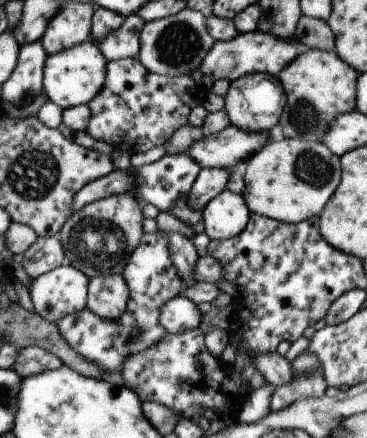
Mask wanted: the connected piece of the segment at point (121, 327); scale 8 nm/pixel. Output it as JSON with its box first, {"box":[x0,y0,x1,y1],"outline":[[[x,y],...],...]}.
{"box":[56,230,183,373],"outline":[[[159,230],[151,234],[143,233],[139,246],[135,246],[134,252],[131,252],[121,276],[128,289],[128,300],[125,312],[119,318],[103,320],[85,307],[77,314],[63,316],[56,324],[59,336],[71,350],[75,350],[87,362],[99,366],[100,370],[113,373],[119,373],[127,354],[137,354],[163,338],[165,332],[157,322],[159,308],[183,290],[178,272],[167,254],[167,238]]]}

